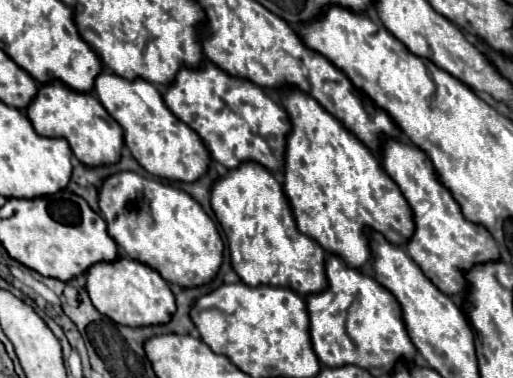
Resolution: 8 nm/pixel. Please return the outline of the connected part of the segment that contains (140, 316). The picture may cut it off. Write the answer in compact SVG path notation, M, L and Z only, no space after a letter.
M122 257L116 263L96 263L86 273L86 291L94 303L94 307L110 317L118 325L128 327L148 327L148 325L164 325L176 311L176 301L170 285L160 277L158 271Z

